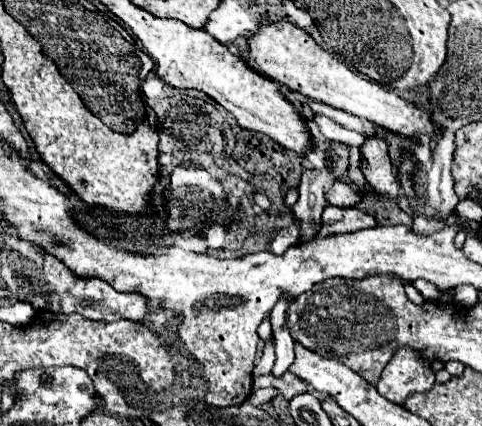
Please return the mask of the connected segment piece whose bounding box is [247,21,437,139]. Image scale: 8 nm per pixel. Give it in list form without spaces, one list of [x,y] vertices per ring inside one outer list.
[[[289,21],[261,25],[259,33],[249,37],[247,43],[249,43],[249,59],[255,63],[255,69],[277,83],[287,85],[291,91],[297,91],[309,99],[327,103],[331,107],[343,109],[351,115],[367,119],[399,135],[409,135],[409,137],[425,135],[433,139],[437,131],[427,111],[409,107],[405,99],[401,99],[393,91],[387,91],[381,85],[359,77],[341,59],[321,49],[303,29],[291,25]]]

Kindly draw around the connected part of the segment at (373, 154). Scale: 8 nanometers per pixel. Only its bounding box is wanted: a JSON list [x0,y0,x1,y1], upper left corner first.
[361,137,401,199]

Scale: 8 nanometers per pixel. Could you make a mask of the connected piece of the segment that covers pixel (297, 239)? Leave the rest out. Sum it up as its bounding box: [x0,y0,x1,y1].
[269,221,301,255]

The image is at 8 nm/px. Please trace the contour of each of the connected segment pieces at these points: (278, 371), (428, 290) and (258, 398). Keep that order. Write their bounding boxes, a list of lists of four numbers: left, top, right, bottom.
[[271,299,295,377],[413,279,439,301],[247,387,279,407]]

